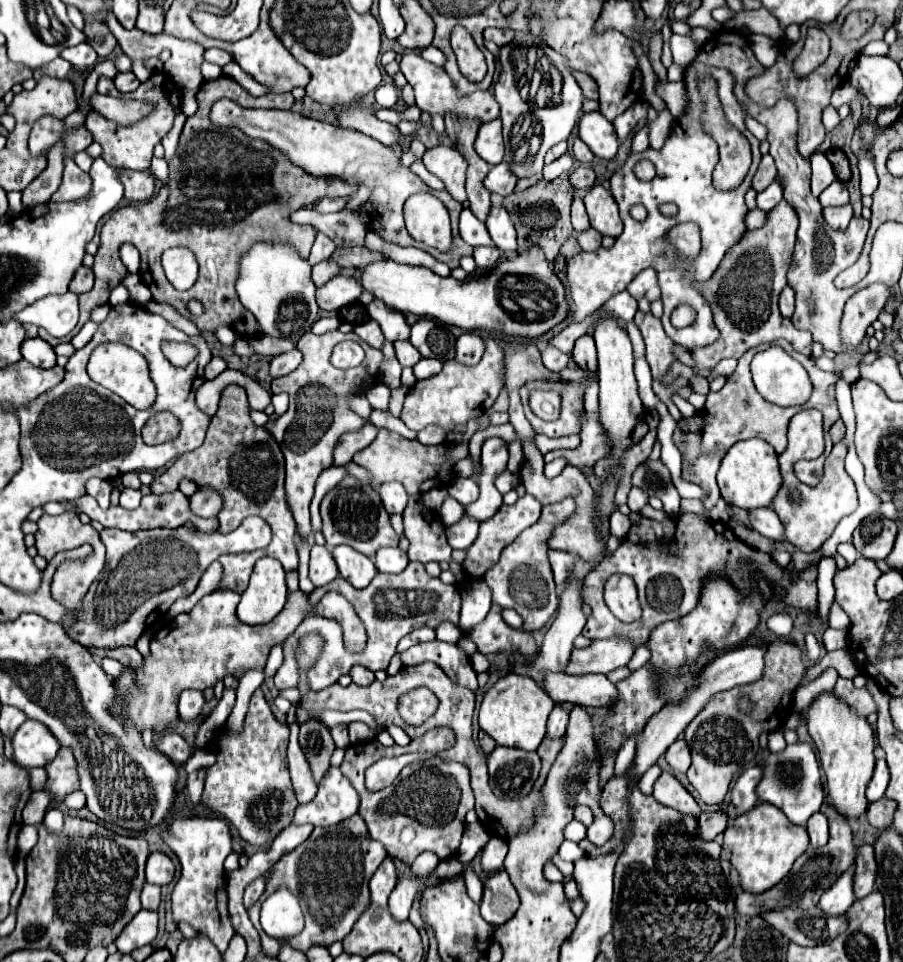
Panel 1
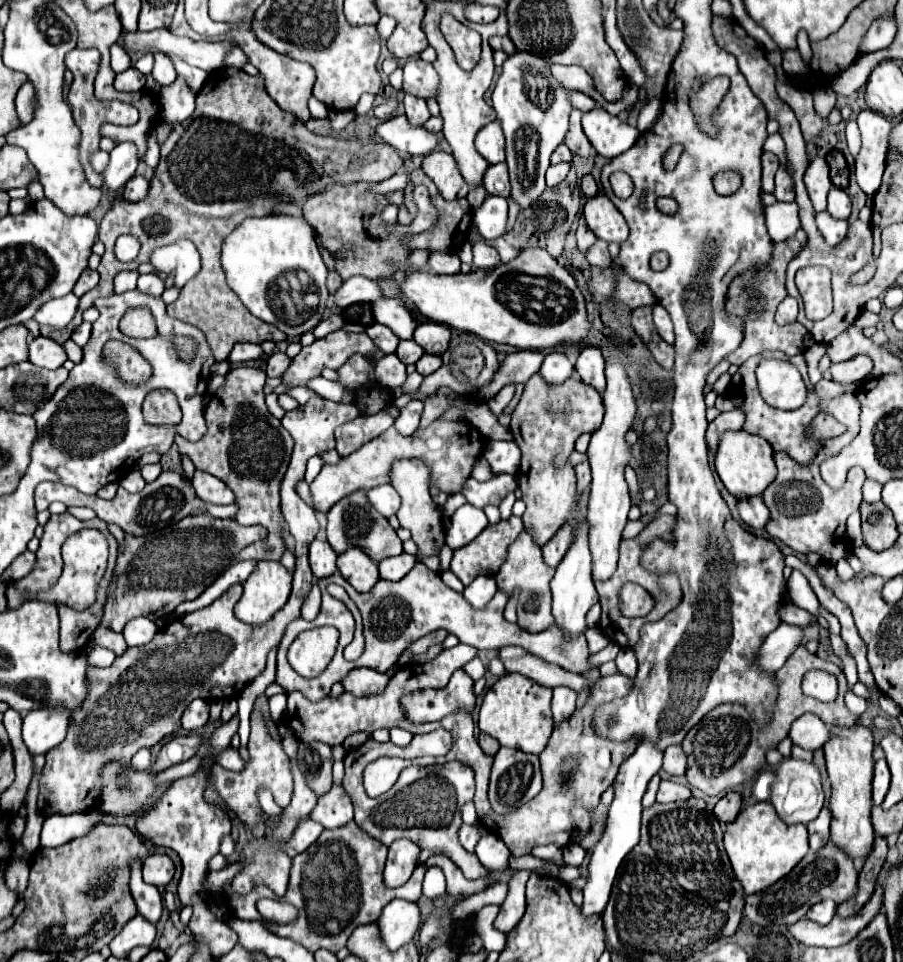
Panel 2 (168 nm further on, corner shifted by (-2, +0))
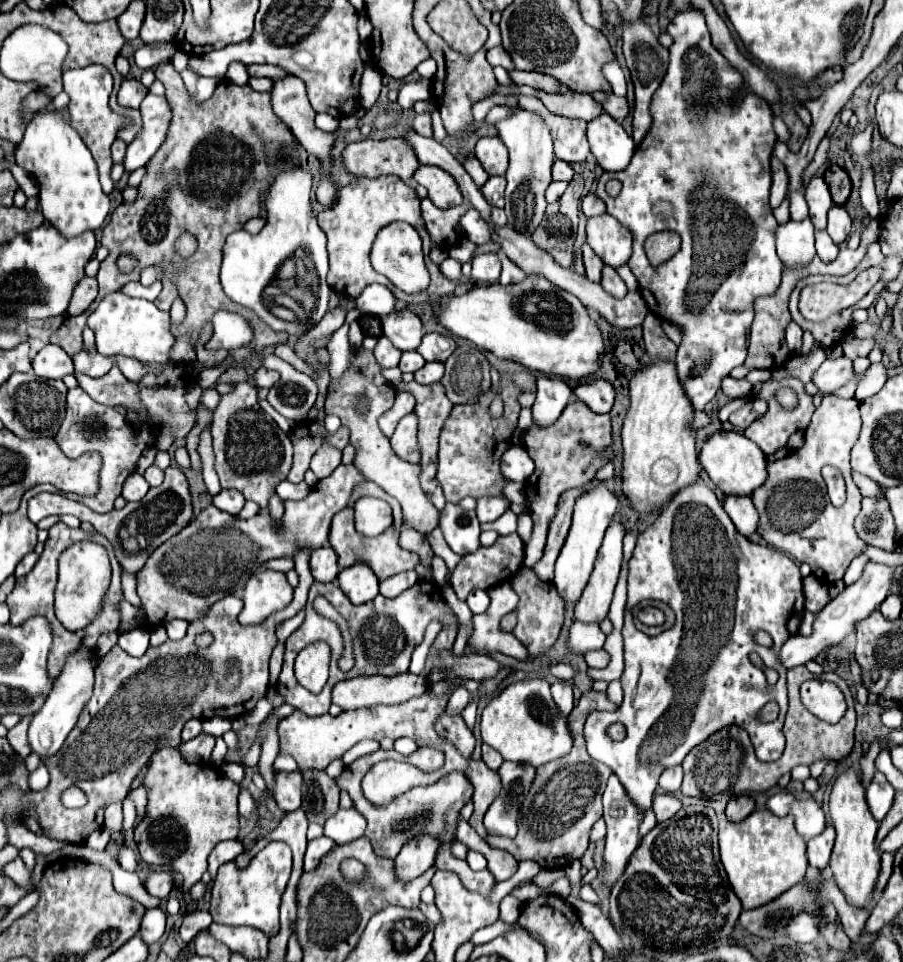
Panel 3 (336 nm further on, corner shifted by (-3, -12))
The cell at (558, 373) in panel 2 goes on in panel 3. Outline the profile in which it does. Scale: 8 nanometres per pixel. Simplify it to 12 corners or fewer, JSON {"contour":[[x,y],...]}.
{"contour":[[541,374],[533,420],[553,424],[571,388],[563,378]]}

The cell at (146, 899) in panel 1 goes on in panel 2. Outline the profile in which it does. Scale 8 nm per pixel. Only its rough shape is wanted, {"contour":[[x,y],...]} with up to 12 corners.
{"contour":[[132,870],[130,890],[138,914],[156,924],[162,916],[158,888]]}

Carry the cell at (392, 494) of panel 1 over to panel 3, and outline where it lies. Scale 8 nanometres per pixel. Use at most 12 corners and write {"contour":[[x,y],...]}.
{"contour":[[363,496],[355,502],[355,528],[379,536],[393,524],[389,502]]}

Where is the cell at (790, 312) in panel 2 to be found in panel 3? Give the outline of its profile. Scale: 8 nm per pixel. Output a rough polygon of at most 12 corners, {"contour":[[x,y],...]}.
{"contour":[[795,322],[785,328],[785,340],[793,354],[799,354],[803,330]]}

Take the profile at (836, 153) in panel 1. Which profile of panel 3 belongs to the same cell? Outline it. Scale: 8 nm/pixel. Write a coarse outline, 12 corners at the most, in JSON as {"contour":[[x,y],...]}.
{"contour":[[829,166],[823,178],[833,202],[843,206],[851,192],[849,174]]}

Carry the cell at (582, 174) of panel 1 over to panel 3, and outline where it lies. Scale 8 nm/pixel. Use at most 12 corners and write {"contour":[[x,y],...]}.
{"contour":[[595,194],[583,198],[583,214],[587,218],[605,212],[603,200]]}

